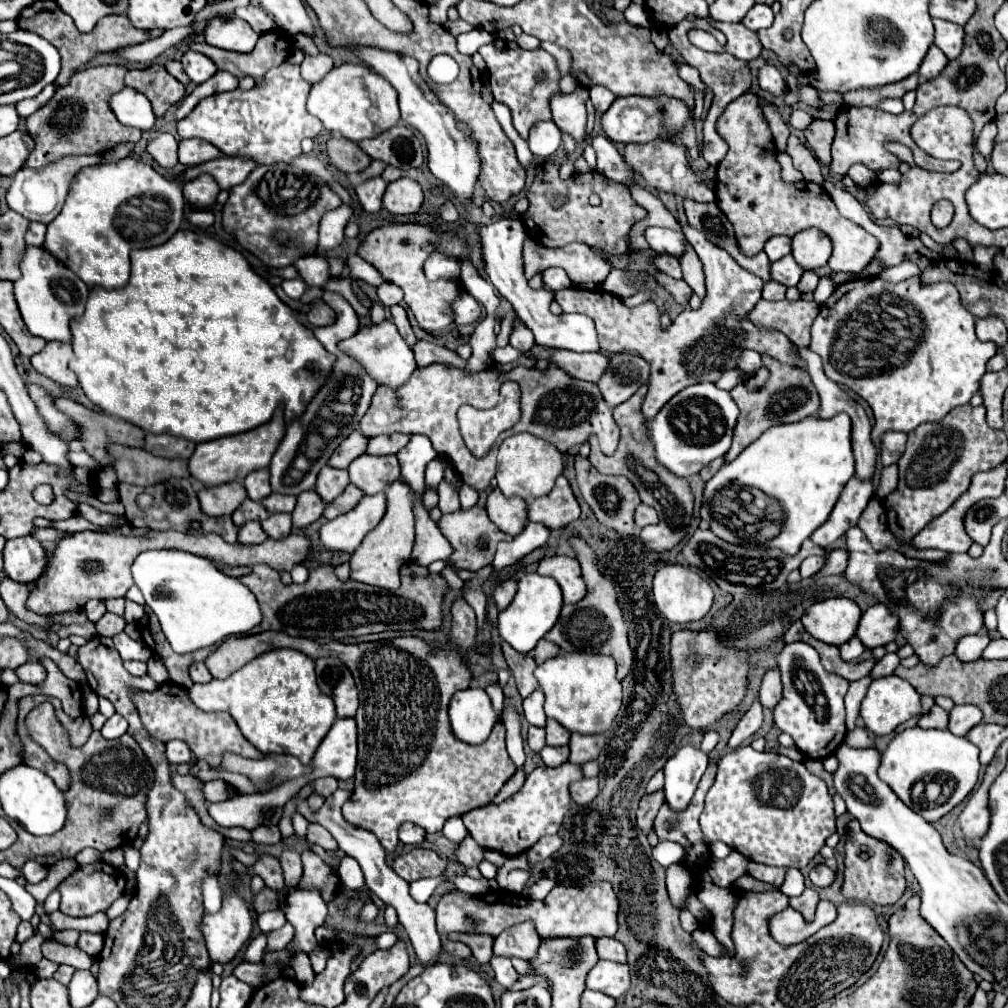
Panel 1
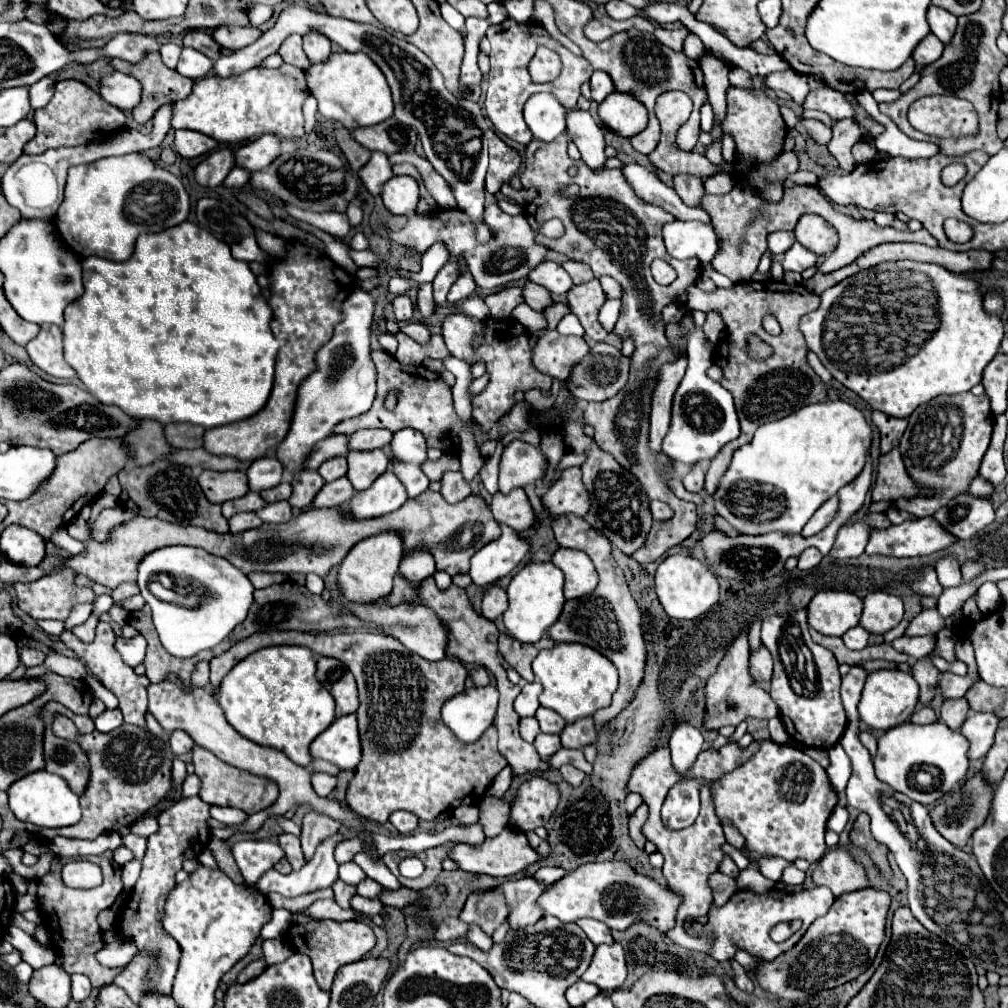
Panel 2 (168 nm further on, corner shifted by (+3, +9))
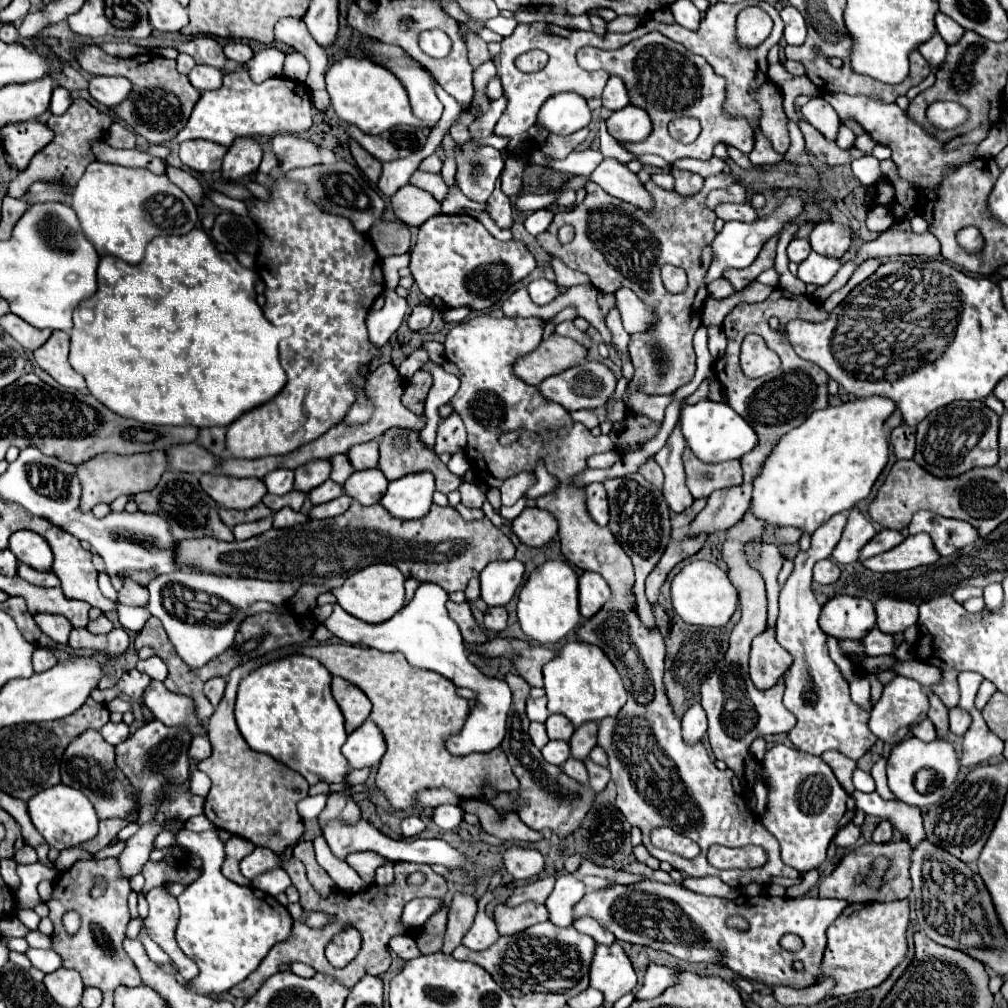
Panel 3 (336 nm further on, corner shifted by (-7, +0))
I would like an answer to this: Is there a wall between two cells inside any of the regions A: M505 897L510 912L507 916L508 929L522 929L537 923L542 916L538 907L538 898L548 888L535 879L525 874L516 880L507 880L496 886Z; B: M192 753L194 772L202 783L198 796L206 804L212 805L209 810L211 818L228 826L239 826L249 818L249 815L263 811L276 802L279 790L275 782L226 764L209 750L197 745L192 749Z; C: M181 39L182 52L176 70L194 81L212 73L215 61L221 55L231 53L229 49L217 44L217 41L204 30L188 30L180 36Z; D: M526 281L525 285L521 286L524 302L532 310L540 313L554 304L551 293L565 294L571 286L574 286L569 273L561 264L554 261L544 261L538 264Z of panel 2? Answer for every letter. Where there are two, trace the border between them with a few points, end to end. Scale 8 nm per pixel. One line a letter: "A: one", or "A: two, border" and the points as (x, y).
A: one
B: two, border (212, 805), (228, 805), (240, 808), (248, 815)
C: two, border (182, 47), (193, 47), (214, 62)
D: two, border (527, 279), (542, 285), (550, 293)

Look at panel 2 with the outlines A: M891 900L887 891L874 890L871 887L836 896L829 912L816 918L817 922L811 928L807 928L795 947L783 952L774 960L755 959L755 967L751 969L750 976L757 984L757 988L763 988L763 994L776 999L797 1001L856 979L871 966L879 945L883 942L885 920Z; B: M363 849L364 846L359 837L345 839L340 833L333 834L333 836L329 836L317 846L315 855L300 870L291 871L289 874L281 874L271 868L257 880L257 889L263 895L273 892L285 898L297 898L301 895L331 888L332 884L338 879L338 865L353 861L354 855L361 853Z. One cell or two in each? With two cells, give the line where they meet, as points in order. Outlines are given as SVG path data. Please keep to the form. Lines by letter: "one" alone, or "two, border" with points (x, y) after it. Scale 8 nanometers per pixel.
A: one
B: two, border (344, 839), (333, 849), (333, 856), (338, 864)

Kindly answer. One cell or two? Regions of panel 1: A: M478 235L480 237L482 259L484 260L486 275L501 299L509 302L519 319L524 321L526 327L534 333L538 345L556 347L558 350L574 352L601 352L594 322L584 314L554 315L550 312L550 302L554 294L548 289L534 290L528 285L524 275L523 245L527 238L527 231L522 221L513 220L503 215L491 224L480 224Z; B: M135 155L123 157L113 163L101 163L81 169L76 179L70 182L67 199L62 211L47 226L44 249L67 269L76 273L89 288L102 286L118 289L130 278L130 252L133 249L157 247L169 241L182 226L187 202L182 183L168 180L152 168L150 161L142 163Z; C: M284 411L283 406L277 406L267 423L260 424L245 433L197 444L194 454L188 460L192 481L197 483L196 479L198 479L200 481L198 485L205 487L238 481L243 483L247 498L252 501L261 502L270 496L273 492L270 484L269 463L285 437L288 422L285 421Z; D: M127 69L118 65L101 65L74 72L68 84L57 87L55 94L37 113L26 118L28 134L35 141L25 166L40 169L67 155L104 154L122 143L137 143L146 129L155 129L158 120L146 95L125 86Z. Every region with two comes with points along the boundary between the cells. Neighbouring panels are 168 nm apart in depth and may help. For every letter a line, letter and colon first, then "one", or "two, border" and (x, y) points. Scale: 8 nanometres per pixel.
A: one
B: one
C: two, border (268, 468), (262, 467), (252, 470), (243, 479), (243, 482)
D: two, border (125, 86), (108, 98), (109, 108), (123, 124), (138, 128), (143, 133)

